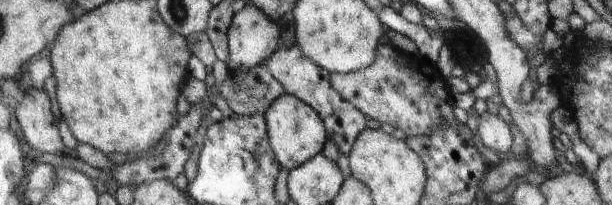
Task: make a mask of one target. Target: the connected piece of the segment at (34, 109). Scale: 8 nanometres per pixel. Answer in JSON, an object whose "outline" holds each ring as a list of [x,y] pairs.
{"outline":[[[30,87],[26,91],[25,99],[17,108],[16,116],[22,125],[26,138],[34,149],[59,155],[66,152],[64,137],[60,133],[55,111],[52,111],[52,99],[45,90]]]}

